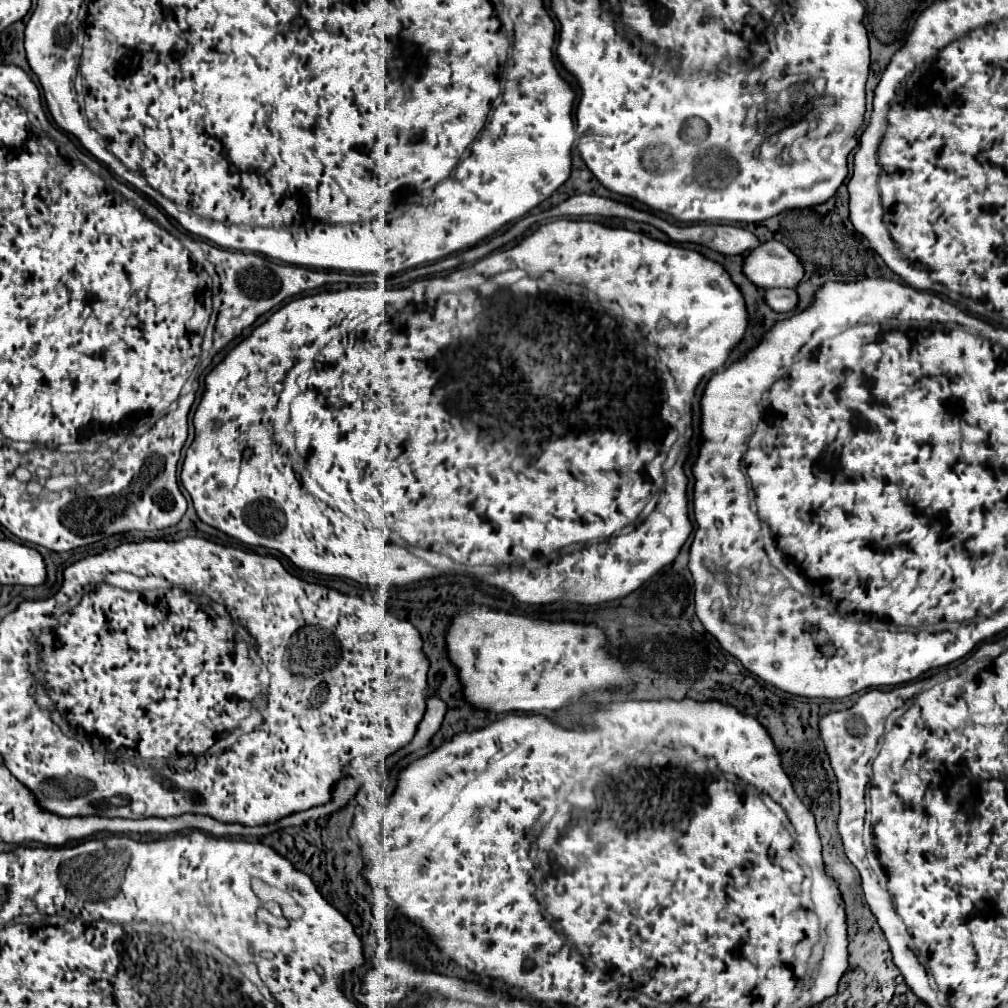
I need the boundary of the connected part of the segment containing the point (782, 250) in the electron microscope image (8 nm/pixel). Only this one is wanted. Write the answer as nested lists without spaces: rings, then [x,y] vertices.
[[[768,240],[752,250],[744,258],[742,272],[760,288],[796,288],[804,276],[800,260],[778,240]]]

